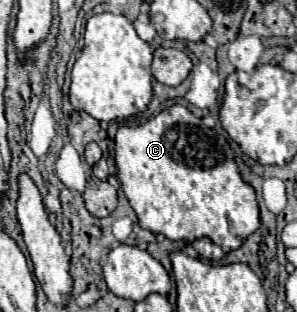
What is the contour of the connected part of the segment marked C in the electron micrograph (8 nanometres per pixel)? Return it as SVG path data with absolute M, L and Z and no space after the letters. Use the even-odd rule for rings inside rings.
M181 104L165 108L143 126L121 126L115 134L115 164L123 194L135 210L139 226L153 234L165 234L169 240L185 242L207 236L227 252L239 248L261 224L255 190L243 182L227 138L207 128L201 118Z

